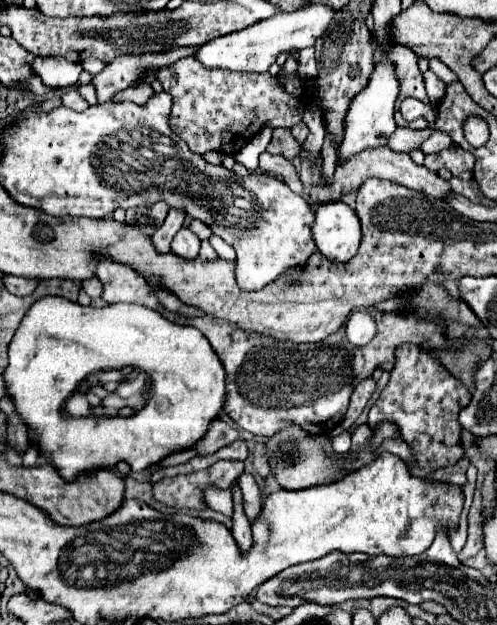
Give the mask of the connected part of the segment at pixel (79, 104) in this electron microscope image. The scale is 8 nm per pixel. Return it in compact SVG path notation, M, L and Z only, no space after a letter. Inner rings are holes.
M70 89L62 95L62 105L74 111L82 112L89 107L88 101L82 99L76 89Z

